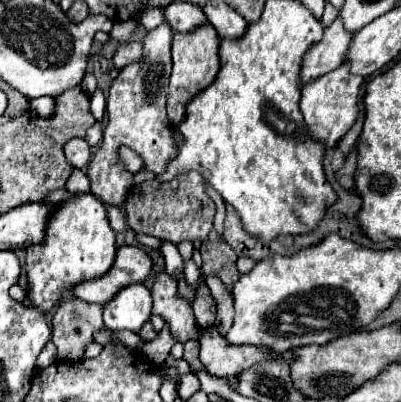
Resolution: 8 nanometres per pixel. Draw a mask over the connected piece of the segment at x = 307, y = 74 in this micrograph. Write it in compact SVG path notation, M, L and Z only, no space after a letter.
M334 20L326 30L324 38L310 46L310 50L302 58L300 66L300 86L314 82L326 72L338 68L344 62L344 54L352 42L352 34L348 34L342 26L342 20Z

